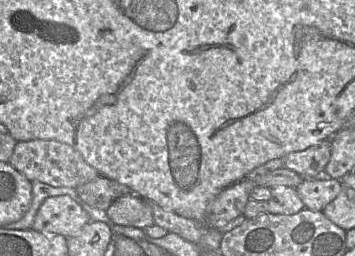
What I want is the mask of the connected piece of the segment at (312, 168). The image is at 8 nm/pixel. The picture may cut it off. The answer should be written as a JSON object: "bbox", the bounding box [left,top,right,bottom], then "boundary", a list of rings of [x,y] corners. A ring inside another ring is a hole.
{"bbox":[284,140,332,179],"boundary":[[[324,140],[305,150],[291,152],[284,159],[284,167],[298,173],[303,179],[314,179],[324,175],[331,157],[332,143]]]}

